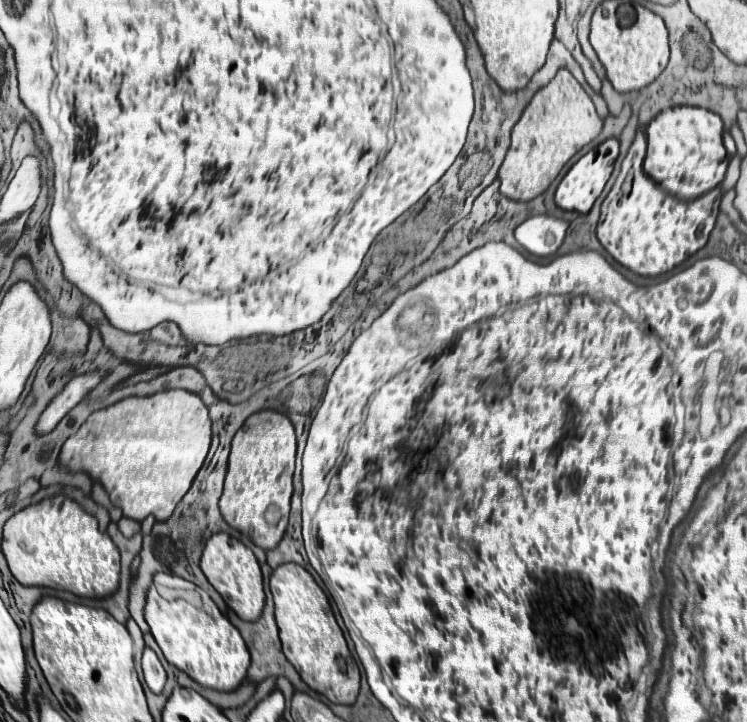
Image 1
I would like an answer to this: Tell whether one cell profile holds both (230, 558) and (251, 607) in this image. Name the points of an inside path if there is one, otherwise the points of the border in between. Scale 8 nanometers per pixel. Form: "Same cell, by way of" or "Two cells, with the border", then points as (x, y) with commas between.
Same cell, by way of (246, 594)

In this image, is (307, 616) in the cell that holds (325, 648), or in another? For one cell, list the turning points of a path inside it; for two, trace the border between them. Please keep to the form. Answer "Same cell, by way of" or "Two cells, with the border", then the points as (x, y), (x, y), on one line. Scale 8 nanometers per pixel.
Same cell, by way of (326, 645)

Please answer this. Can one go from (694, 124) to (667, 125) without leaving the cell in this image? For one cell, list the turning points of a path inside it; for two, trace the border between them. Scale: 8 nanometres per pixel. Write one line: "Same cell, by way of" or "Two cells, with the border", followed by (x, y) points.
Same cell, by way of (685, 131)

